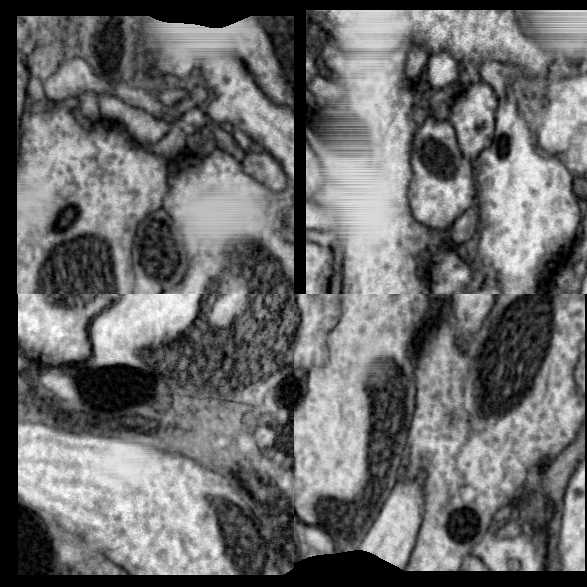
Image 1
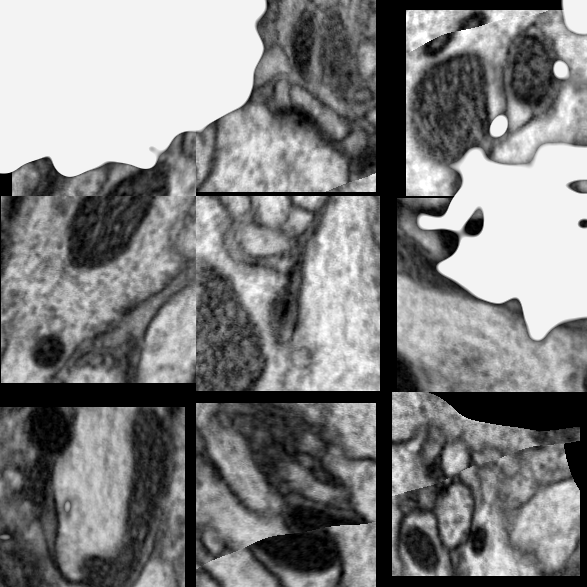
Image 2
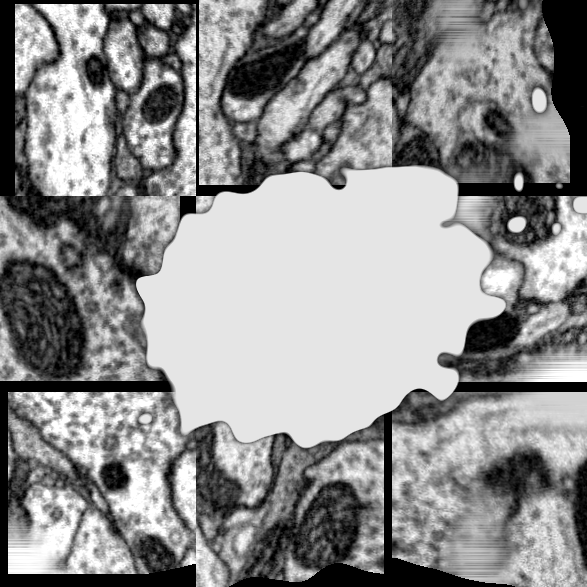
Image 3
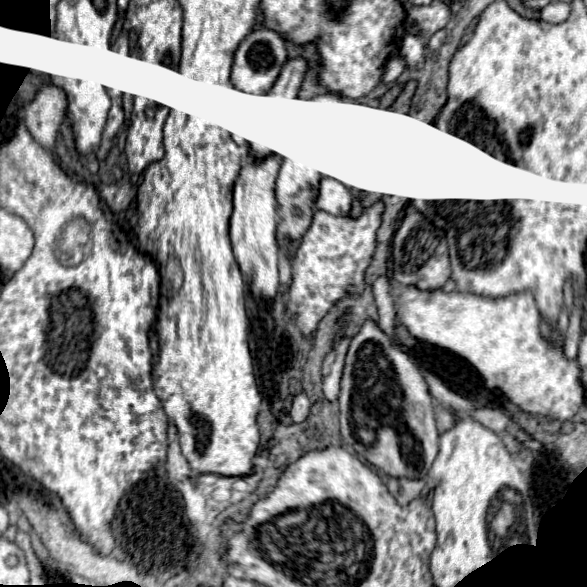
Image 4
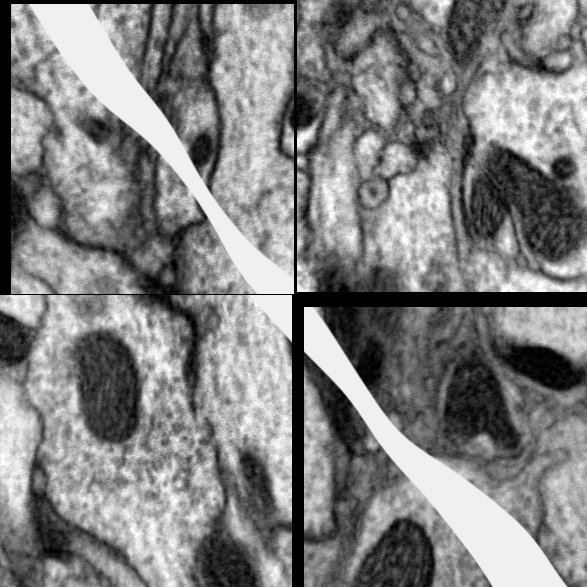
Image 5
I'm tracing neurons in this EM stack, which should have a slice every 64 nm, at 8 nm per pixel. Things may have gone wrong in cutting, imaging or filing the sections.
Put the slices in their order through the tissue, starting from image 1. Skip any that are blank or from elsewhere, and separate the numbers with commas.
1, 2, 3, 5, 4

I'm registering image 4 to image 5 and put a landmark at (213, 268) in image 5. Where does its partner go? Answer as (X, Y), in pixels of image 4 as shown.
(169, 204)

